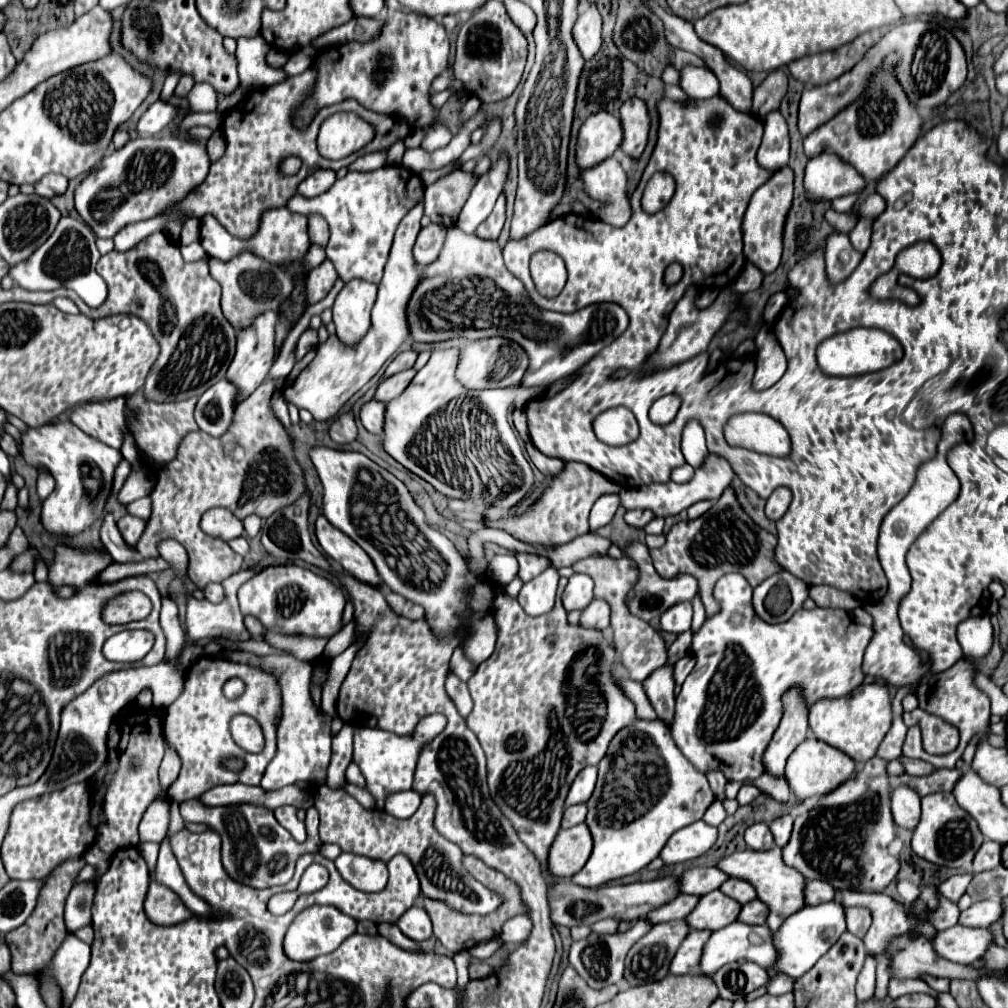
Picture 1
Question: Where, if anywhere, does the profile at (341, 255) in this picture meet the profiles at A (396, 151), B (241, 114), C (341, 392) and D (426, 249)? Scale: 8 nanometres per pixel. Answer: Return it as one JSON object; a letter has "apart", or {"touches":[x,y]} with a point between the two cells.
{"A":{"touches":[393,163]},"B":{"touches":[289,198]},"C":{"touches":[393,239]},"D":"apart"}

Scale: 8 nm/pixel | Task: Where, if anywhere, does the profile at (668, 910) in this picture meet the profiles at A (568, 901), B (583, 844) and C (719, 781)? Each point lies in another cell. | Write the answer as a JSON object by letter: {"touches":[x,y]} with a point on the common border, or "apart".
{"A":{"touches":[660,905]},"B":"apart","C":"apart"}

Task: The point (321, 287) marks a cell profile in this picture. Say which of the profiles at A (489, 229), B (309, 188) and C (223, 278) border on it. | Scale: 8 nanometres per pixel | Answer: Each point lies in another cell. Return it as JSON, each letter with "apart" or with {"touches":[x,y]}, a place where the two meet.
{"A":"apart","B":"apart","C":{"touches":[315,266]}}

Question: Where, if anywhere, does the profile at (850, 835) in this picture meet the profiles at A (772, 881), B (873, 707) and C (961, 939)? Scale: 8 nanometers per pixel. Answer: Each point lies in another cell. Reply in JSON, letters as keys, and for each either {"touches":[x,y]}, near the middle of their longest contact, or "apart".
{"A":{"touches":[791,866]},"B":{"touches":[867,760]},"C":"apart"}

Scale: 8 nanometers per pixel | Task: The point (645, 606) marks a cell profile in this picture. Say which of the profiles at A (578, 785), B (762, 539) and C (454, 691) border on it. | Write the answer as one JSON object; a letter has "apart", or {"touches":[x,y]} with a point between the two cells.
{"A":"apart","B":{"touches":[674,575]},"C":"apart"}

